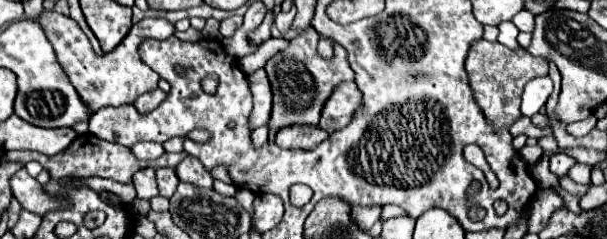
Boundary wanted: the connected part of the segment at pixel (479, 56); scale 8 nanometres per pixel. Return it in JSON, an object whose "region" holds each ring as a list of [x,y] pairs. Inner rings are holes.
{"region":[[[485,39],[471,43],[469,55],[465,59],[465,67],[469,73],[469,81],[471,81],[477,103],[483,109],[483,113],[493,121],[495,127],[511,127],[521,117],[519,105],[521,105],[521,93],[527,81],[549,73],[547,59],[533,57],[525,49],[511,51],[501,43],[491,43]]]}

